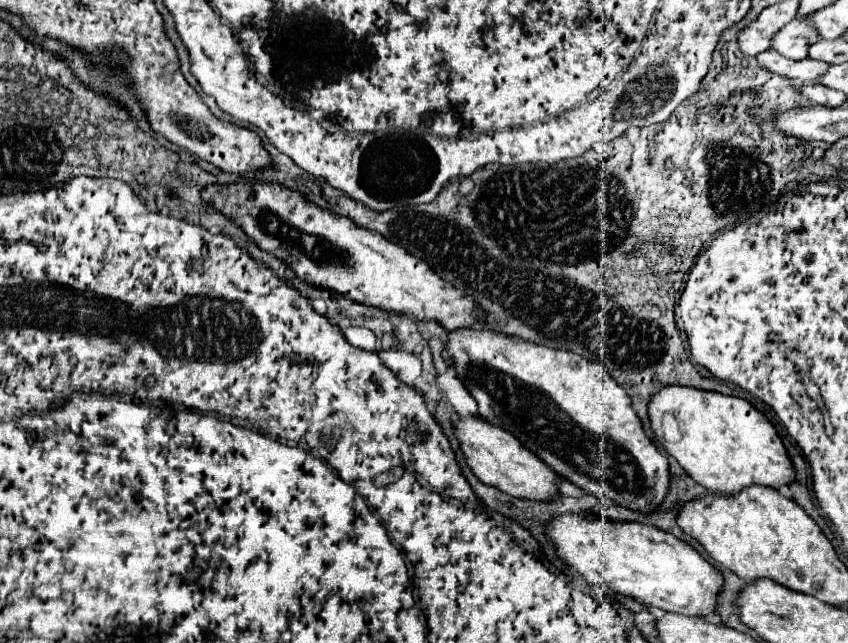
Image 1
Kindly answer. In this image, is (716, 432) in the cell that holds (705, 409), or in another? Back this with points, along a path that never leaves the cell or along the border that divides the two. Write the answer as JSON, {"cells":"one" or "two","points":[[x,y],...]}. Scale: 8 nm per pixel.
{"cells":"one","points":[[705,422]]}

